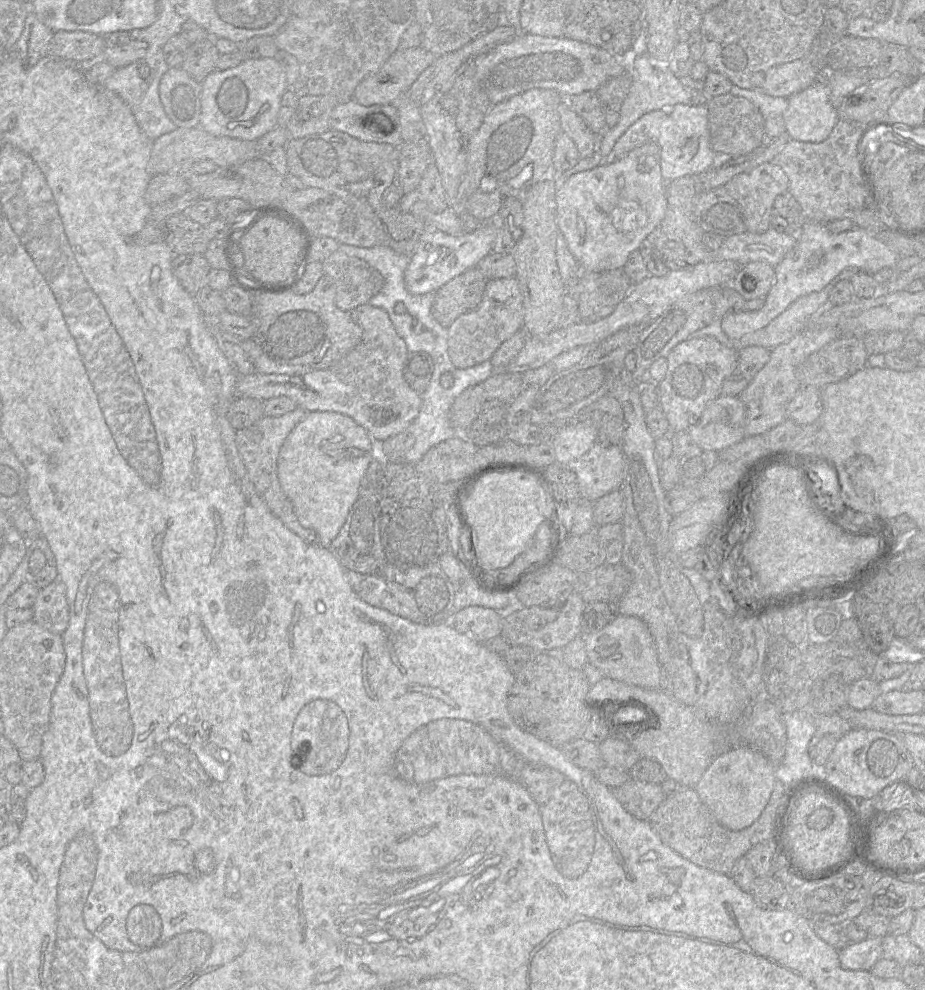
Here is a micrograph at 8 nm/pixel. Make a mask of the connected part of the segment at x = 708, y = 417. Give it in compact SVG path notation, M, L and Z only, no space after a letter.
M721 395L705 407L699 422L688 428L687 433L695 445L706 450L720 452L746 437L745 423L746 409L740 398Z

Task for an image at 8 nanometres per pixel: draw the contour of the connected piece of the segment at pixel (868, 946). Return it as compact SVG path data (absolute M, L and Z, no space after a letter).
M867 937L858 943L848 943L839 949L839 961L843 969L870 971L882 958L882 938Z

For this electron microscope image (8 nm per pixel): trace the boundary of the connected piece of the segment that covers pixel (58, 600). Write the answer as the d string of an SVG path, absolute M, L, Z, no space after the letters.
M60 580L41 588L31 608L32 620L44 629L61 635L68 627L70 610L66 599L66 587Z

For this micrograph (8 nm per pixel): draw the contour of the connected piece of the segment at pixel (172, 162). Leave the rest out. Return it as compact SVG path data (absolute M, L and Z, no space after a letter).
M195 127L195 128L177 128L176 130L164 134L161 137L157 138L156 140L153 141L153 145L152 145L152 150L151 150L151 154L150 154L150 159L148 162L148 171L152 176L155 175L160 175L160 174L170 174L170 175L181 175L181 176L188 176L190 174L197 174L197 173L191 173L191 169L192 166L202 160L210 160L212 162L214 162L218 167L228 167L228 166L233 166L233 165L237 165L240 163L243 163L245 161L248 160L252 160L255 159L257 157L259 157L259 153L258 153L258 144L257 141L252 141L252 140L241 140L241 139L236 139L236 138L230 138L230 137L225 137L225 136L214 136L211 135L209 133L207 133L206 131L204 131L202 128L200 127Z

